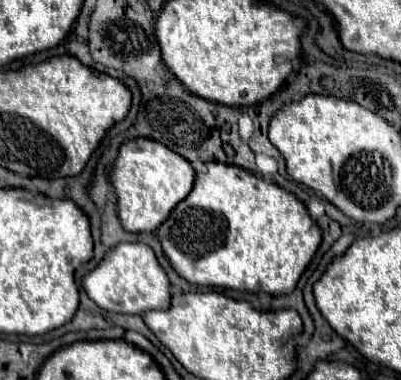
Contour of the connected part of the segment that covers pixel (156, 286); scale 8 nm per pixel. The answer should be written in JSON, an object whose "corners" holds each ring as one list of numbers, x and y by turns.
{"corners":[[120,243,106,253,102,263,84,277,88,297,106,311,142,315,150,309,168,309,170,281,154,251,144,243]]}

